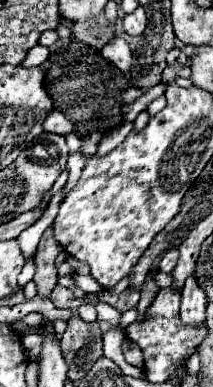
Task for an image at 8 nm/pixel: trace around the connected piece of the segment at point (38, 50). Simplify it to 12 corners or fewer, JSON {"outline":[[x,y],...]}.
{"outline":[[33,46],[25,56],[23,68],[33,68],[45,62],[49,50],[45,46]]}

